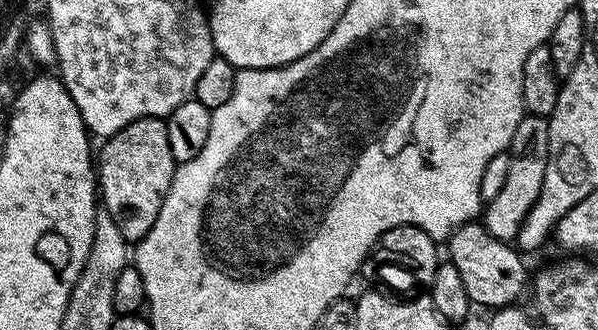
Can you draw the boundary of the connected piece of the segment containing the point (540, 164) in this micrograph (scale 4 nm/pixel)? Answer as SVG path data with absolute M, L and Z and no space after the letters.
M526 113L519 120L519 128L515 128L515 136L511 136L508 148L507 180L503 188L499 188L499 196L495 200L484 203L483 225L495 240L512 243L521 231L527 212L531 212L531 204L538 199L539 188L543 186L543 172L547 172L547 136L549 135L548 117Z

